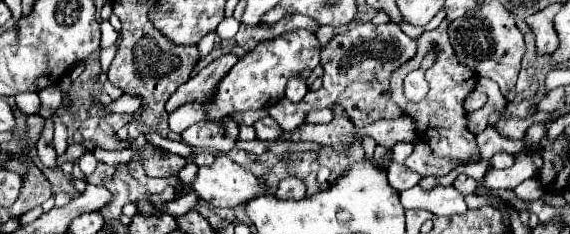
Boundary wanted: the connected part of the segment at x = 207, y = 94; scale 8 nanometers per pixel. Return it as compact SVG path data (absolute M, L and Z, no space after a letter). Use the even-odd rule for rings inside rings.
M227 54L227 56L213 60L205 68L201 68L197 72L197 76L189 78L185 84L181 84L170 97L165 105L166 111L171 113L179 106L191 102L191 100L209 102L213 98L213 92L217 90L217 84L223 80L223 76L229 72L229 68L233 68L235 62L237 62L237 56Z

